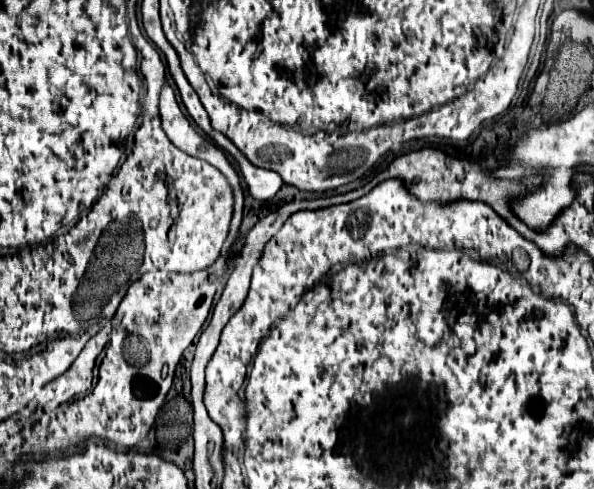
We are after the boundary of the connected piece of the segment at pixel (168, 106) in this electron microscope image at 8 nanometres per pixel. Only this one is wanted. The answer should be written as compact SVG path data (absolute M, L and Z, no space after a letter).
M169 84L163 86L161 90L161 98L159 98L159 116L161 116L161 126L167 134L167 138L183 152L187 152L189 156L201 158L205 162L209 162L211 166L215 166L217 170L221 170L221 174L225 174L229 186L233 188L233 196L235 196L235 204L243 204L243 188L239 182L237 172L233 170L233 166L229 164L229 160L225 158L223 150L219 146L213 144L213 140L201 136L185 118L185 114L181 112L175 94L171 90Z

